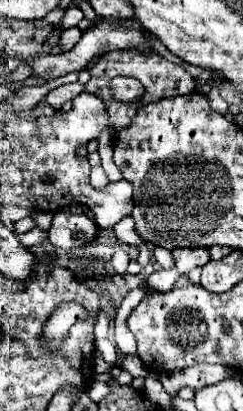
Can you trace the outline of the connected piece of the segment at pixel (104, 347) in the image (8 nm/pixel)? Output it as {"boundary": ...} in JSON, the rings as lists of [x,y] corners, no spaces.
{"boundary":[[[110,339],[100,341],[100,343],[98,343],[98,349],[100,349],[100,353],[102,353],[102,357],[104,357],[104,361],[106,361],[108,365],[114,365],[114,363],[116,363],[116,345],[114,345]]]}

